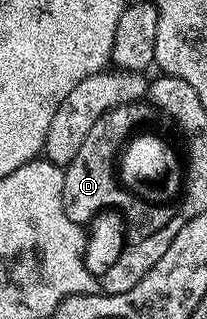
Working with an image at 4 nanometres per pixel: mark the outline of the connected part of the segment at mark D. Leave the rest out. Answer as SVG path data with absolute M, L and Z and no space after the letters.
M150 101L130 102L121 104L117 108L109 108L97 124L85 136L81 143L81 148L77 151L77 156L64 169L64 210L69 216L69 220L80 224L87 224L91 219L104 210L118 211L126 216L132 222L139 222L143 218L144 207L140 199L136 198L131 191L124 188L123 183L119 181L117 173L117 159L124 146L131 141L136 132L144 128L151 128L156 122L158 129L167 132L172 129L173 123L166 114L155 109Z

